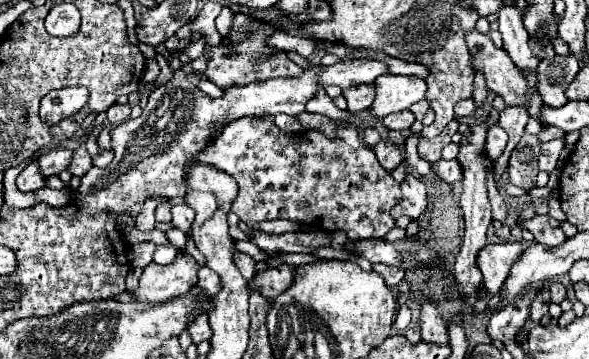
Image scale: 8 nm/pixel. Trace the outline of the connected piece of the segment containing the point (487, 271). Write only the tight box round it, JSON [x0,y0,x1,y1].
[468,241,524,317]

